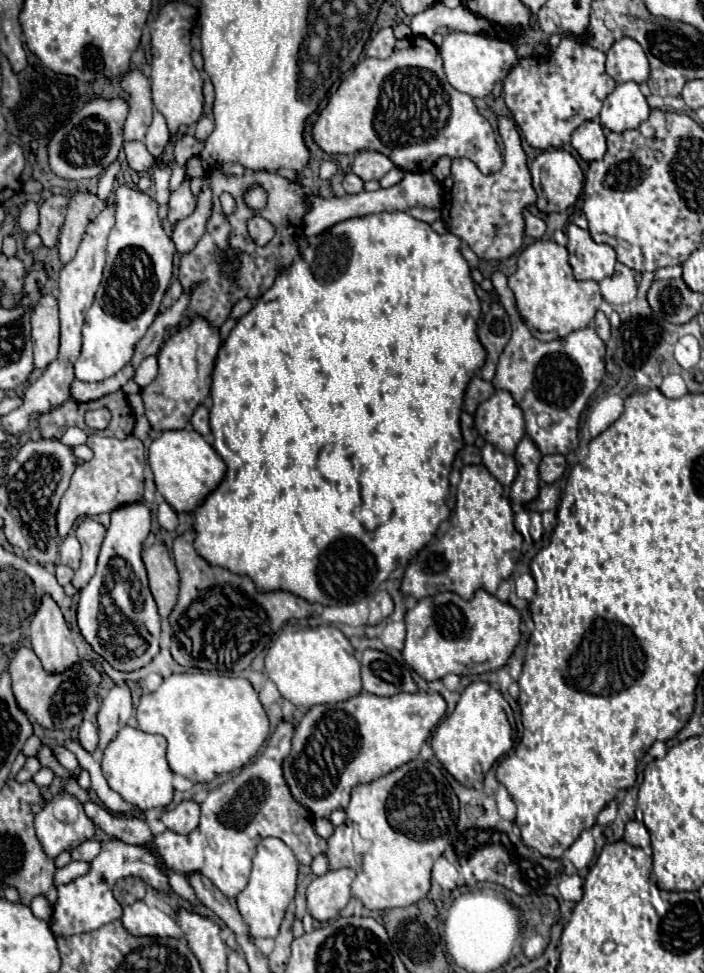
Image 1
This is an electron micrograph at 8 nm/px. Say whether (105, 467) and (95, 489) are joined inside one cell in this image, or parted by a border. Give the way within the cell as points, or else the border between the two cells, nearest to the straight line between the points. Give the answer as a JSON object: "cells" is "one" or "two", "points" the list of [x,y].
{"cells":"one","points":[[96,475]]}

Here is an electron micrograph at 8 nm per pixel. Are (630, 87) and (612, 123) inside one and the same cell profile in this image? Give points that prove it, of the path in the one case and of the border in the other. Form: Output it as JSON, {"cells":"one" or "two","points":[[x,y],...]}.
{"cells":"one","points":[[617,101]]}

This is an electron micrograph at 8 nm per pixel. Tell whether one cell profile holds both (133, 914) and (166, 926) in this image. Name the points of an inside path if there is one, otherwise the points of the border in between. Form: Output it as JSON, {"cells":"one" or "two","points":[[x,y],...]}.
{"cells":"one","points":[[151,917]]}

